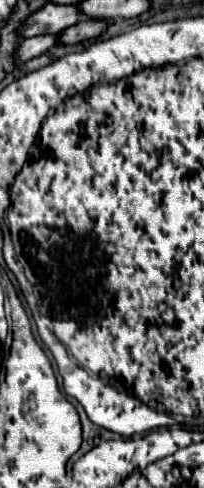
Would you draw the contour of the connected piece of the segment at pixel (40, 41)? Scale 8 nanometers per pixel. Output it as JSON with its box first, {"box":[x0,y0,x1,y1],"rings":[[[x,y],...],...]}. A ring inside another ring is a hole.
{"box":[17,34,59,62],"rings":[[[43,34],[43,36],[33,36],[21,42],[19,50],[17,50],[17,62],[27,62],[43,52],[47,52],[49,48],[59,44],[59,36],[57,34]]]}

